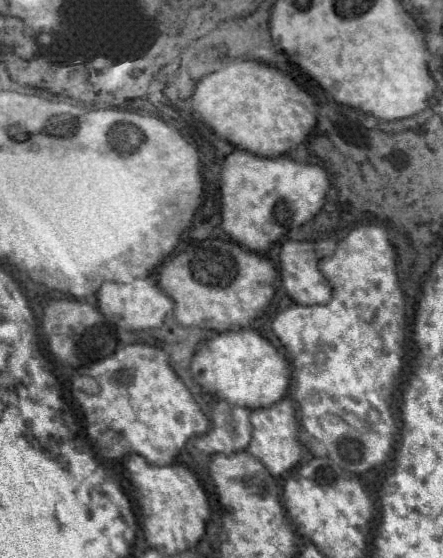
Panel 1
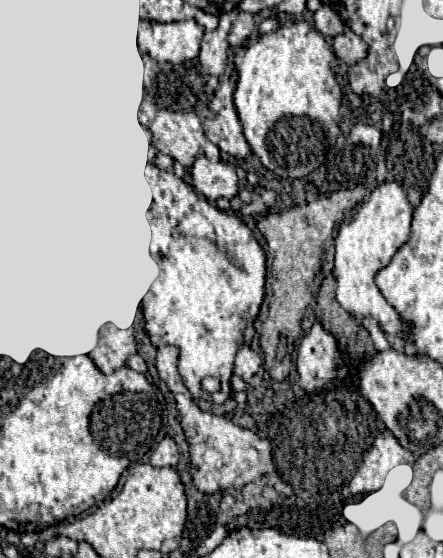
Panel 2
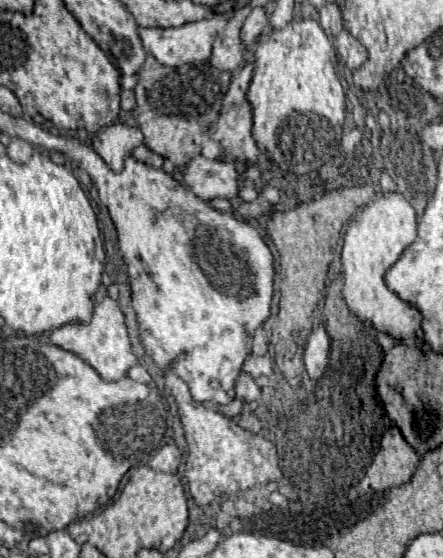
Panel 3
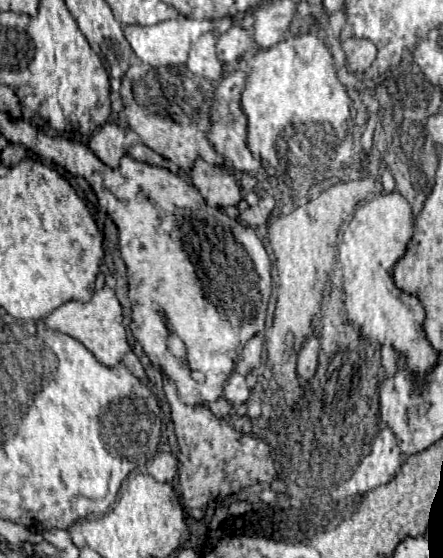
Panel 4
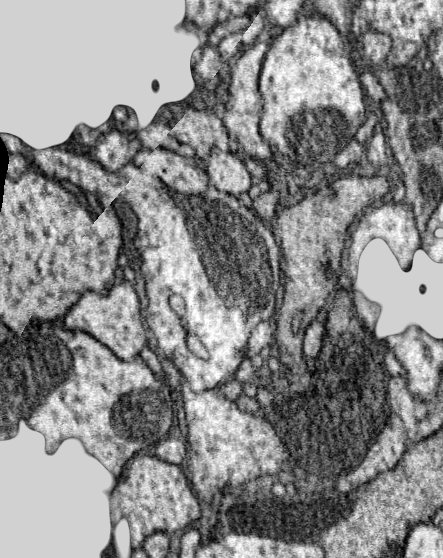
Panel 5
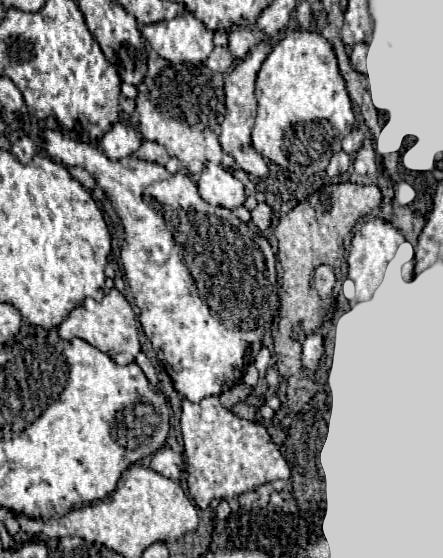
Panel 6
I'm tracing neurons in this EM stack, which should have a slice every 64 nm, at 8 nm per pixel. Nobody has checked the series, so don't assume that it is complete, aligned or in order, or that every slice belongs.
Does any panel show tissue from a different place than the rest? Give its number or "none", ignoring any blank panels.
1

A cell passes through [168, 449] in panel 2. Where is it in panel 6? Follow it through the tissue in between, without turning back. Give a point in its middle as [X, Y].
[167, 463]

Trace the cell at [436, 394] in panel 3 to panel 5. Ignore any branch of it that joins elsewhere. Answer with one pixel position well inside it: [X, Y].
[422, 420]

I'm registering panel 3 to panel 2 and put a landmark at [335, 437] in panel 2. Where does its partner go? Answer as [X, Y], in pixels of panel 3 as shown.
[341, 438]

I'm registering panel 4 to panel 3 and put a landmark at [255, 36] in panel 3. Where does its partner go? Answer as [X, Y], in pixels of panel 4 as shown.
[236, 51]

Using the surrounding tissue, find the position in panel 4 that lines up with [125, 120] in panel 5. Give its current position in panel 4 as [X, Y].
[122, 113]

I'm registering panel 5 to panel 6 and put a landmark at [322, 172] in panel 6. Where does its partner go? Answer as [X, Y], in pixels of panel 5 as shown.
[332, 163]

